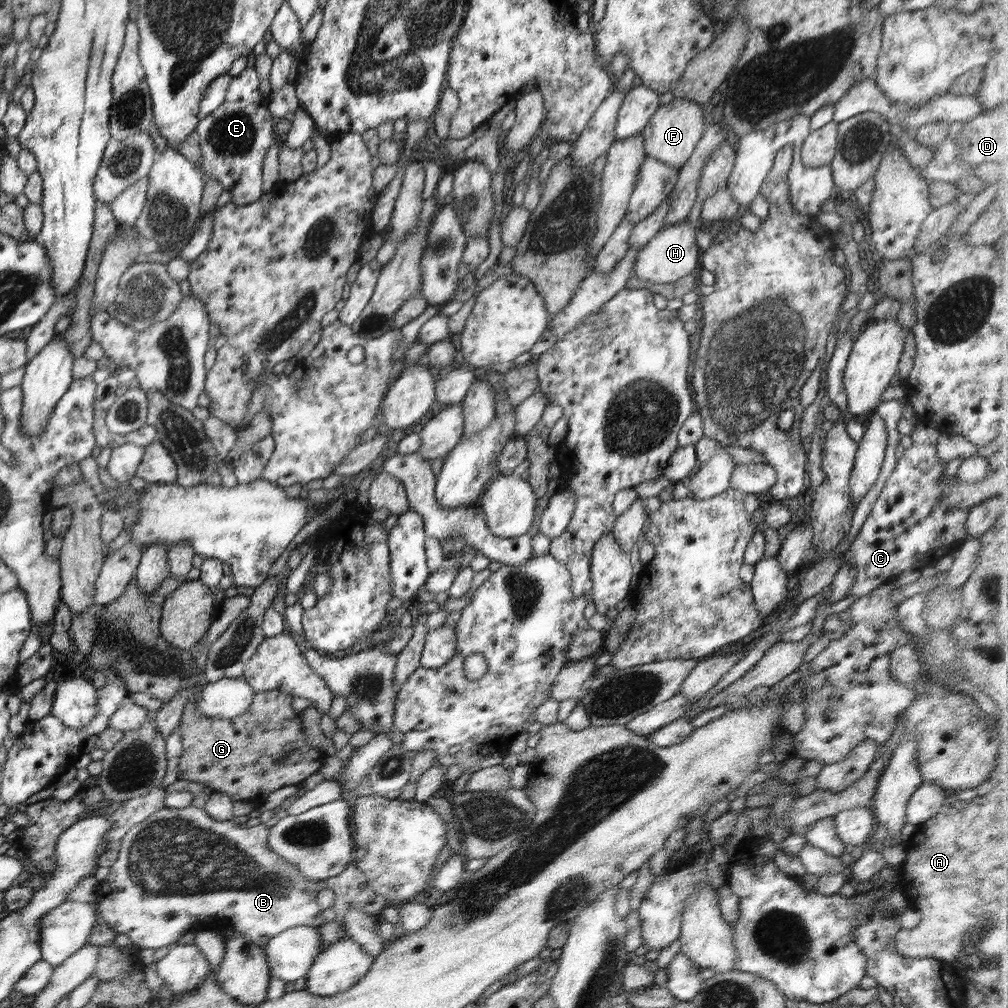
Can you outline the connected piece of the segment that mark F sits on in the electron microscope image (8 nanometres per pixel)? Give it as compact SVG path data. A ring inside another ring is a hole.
M675 98L669 104L662 105L651 116L650 122L641 132L644 137L645 153L672 168L681 169L694 152L698 141L702 138L706 126L703 123L705 108L696 102Z

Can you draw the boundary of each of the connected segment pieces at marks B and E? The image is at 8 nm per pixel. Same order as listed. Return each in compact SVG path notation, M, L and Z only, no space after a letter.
M188 806L182 809L172 809L165 807L162 811L154 813L144 823L138 824L133 830L130 830L122 841L117 845L120 850L118 859L111 867L110 874L101 881L102 892L100 898L95 903L101 909L101 915L110 930L116 934L126 934L130 944L136 945L140 949L145 948L162 948L162 946L172 946L186 934L191 932L197 923L202 923L208 918L220 918L229 920L229 925L235 934L244 937L244 939L257 944L258 946L266 946L266 943L278 934L295 928L298 926L310 926L310 928L320 927L323 924L323 918L320 916L322 910L318 905L317 899L317 882L306 880L298 868L292 868L290 864L286 864L286 860L282 860L276 852L268 850L266 840L269 836L269 829L265 824L260 823L258 826L246 826L238 824L232 819L228 821L218 821L208 816L202 808Z
M248 65L240 75L232 76L222 106L200 119L195 130L201 146L202 170L231 192L232 203L242 206L256 202L263 195L264 156L268 147L280 143L283 137L273 131L275 120L268 111L269 98L259 93L259 84L255 65Z

